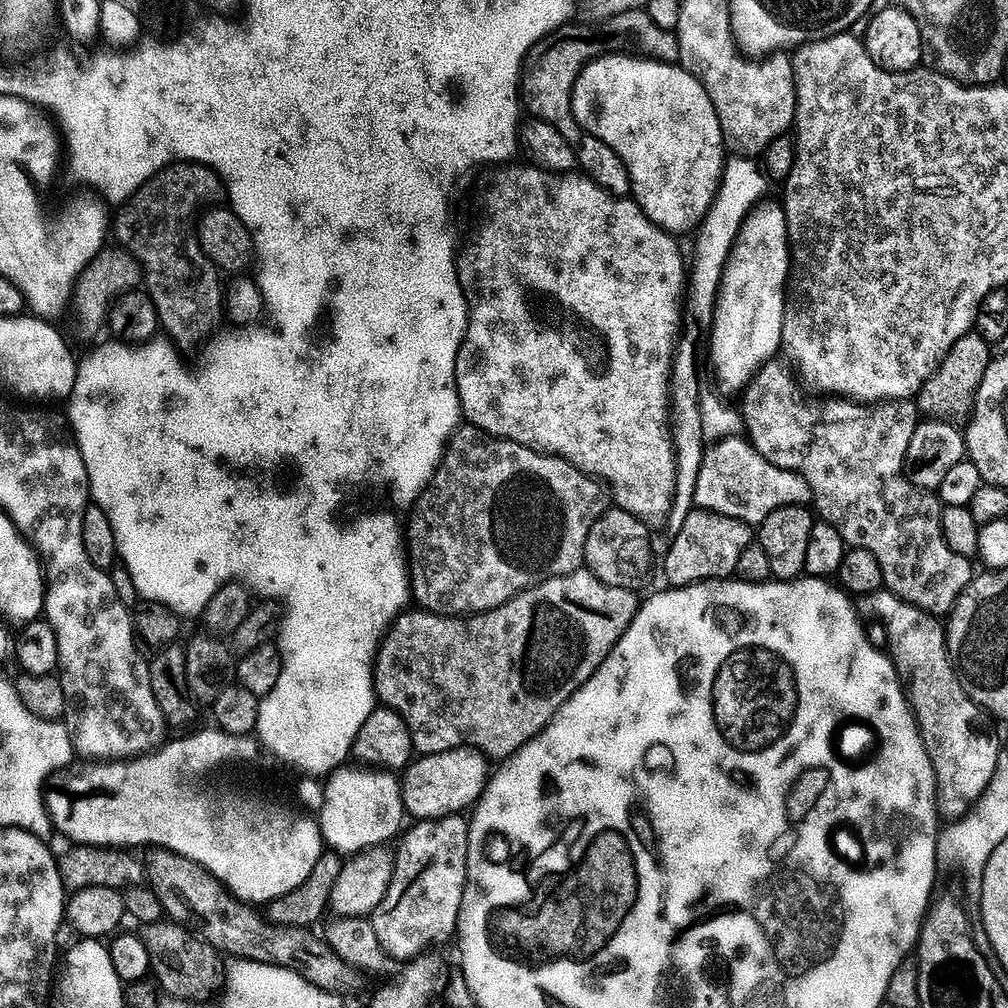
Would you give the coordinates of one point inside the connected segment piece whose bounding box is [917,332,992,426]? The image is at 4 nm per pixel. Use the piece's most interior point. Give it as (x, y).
(951, 394)

